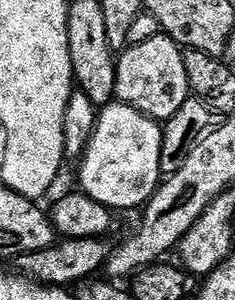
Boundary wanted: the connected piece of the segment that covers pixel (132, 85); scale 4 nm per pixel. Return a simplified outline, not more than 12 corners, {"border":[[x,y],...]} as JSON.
{"border":[[161,32],[117,57],[115,101],[163,124],[189,96]]}

